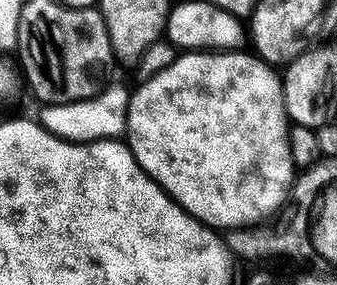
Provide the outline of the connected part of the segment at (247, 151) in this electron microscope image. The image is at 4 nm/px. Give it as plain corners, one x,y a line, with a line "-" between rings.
188,50
177,55
165,69
154,73
152,77
137,83
138,86
128,98
128,117
126,143
134,154
138,166
152,179
166,195
172,197
194,218
198,218
213,230
231,230
259,225
267,216
272,216
280,207
285,207
294,183
294,169
288,145
290,119
284,108
284,96
281,77
273,65
264,63
259,56
244,50

